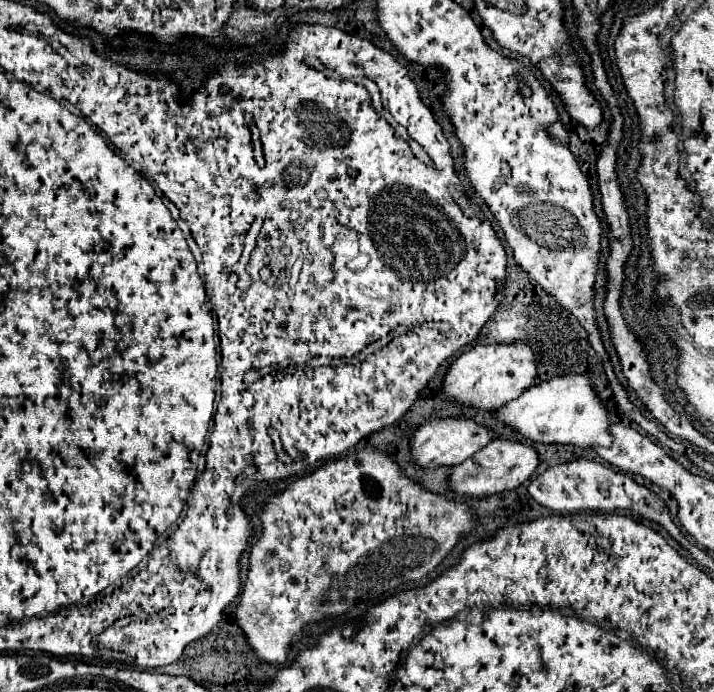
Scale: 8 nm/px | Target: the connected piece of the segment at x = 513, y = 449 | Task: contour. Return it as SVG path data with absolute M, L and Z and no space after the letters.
M494 439L490 445L474 453L474 457L466 459L462 465L452 467L452 483L450 489L454 489L460 495L492 495L508 489L520 487L526 479L532 477L536 467L540 465L540 455L534 447L522 443L522 441L512 441L512 439Z

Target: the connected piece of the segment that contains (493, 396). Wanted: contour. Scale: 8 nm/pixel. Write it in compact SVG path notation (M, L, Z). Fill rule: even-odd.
M514 341L508 345L476 345L450 365L442 393L456 403L466 403L488 411L500 409L534 385L536 371L534 351L526 341Z

